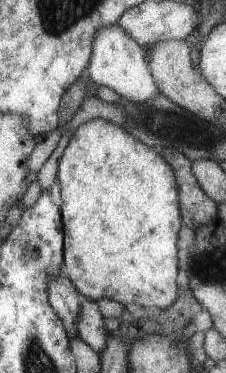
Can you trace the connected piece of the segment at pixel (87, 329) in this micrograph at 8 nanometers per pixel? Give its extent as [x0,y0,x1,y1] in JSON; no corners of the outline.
[76,297,109,355]

